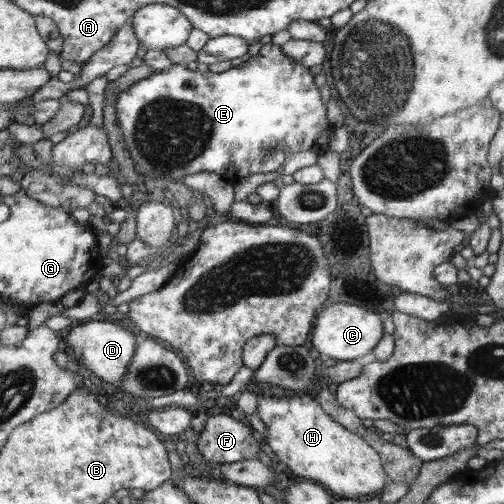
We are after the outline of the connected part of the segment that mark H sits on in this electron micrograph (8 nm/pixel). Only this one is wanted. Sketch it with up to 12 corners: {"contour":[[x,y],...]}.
{"contour":[[258,392],[265,442],[333,498],[368,499],[378,452],[314,396]]}

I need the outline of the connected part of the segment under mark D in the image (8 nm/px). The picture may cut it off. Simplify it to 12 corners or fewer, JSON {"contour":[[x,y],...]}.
{"contour":[[87,321],[65,340],[100,384],[123,386],[138,339],[126,325]]}

